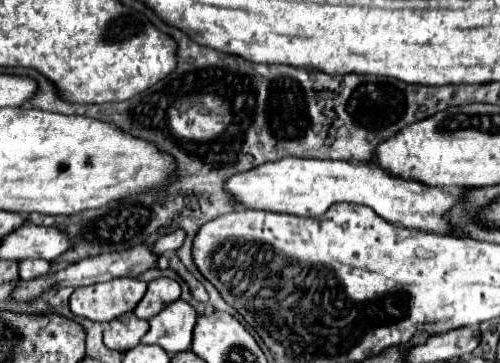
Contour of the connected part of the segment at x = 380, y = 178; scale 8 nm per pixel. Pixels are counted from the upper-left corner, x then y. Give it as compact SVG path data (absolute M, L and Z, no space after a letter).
M282 158L262 164L250 172L232 176L226 182L226 190L244 206L268 212L286 212L296 216L320 216L336 202L352 202L372 208L378 216L392 224L416 228L422 232L452 234L454 228L448 222L448 212L464 200L462 194L450 194L448 190L422 184L418 180L406 180L392 176L382 166L338 162L338 160L314 160L314 158Z

